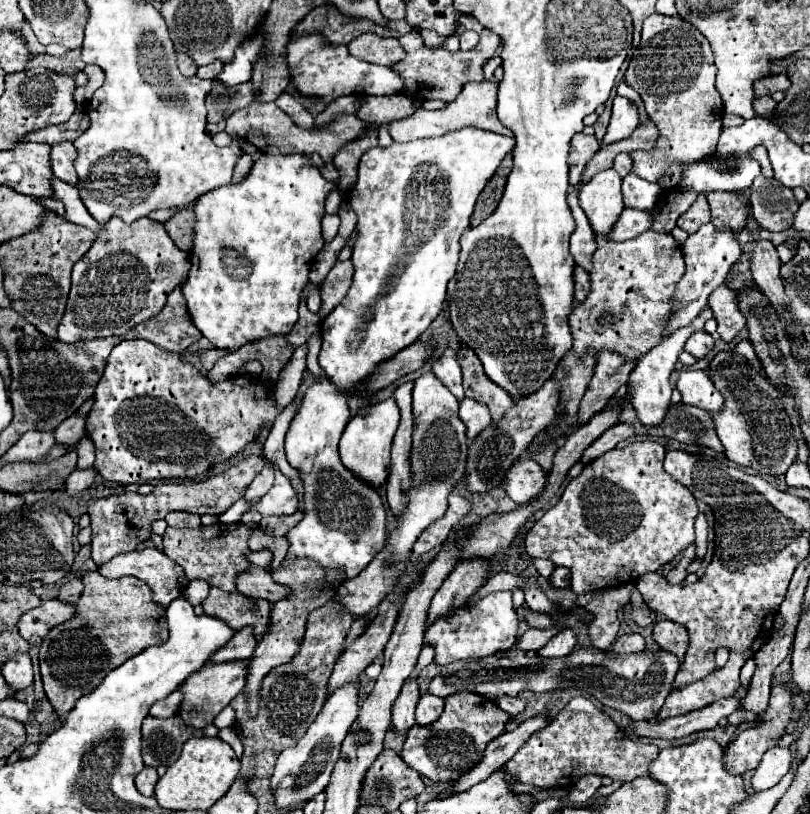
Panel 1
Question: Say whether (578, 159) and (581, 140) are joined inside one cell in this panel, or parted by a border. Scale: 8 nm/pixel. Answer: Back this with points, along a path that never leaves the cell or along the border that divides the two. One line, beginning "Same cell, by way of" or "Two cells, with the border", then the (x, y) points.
Same cell, by way of (579, 158)

